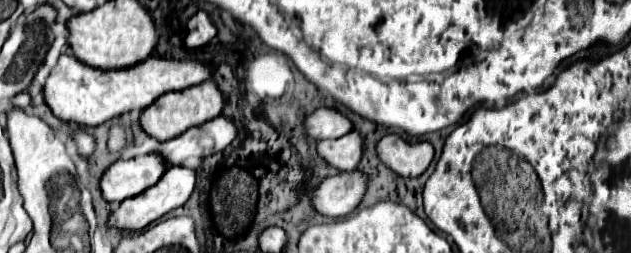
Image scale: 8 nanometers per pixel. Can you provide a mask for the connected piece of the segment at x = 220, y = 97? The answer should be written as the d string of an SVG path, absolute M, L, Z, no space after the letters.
M203 81L195 87L183 89L183 93L165 93L161 95L153 105L149 105L141 115L141 127L159 141L169 141L173 137L179 137L189 127L197 127L205 121L211 121L221 115L225 107L225 95L221 93L219 85L215 81Z

